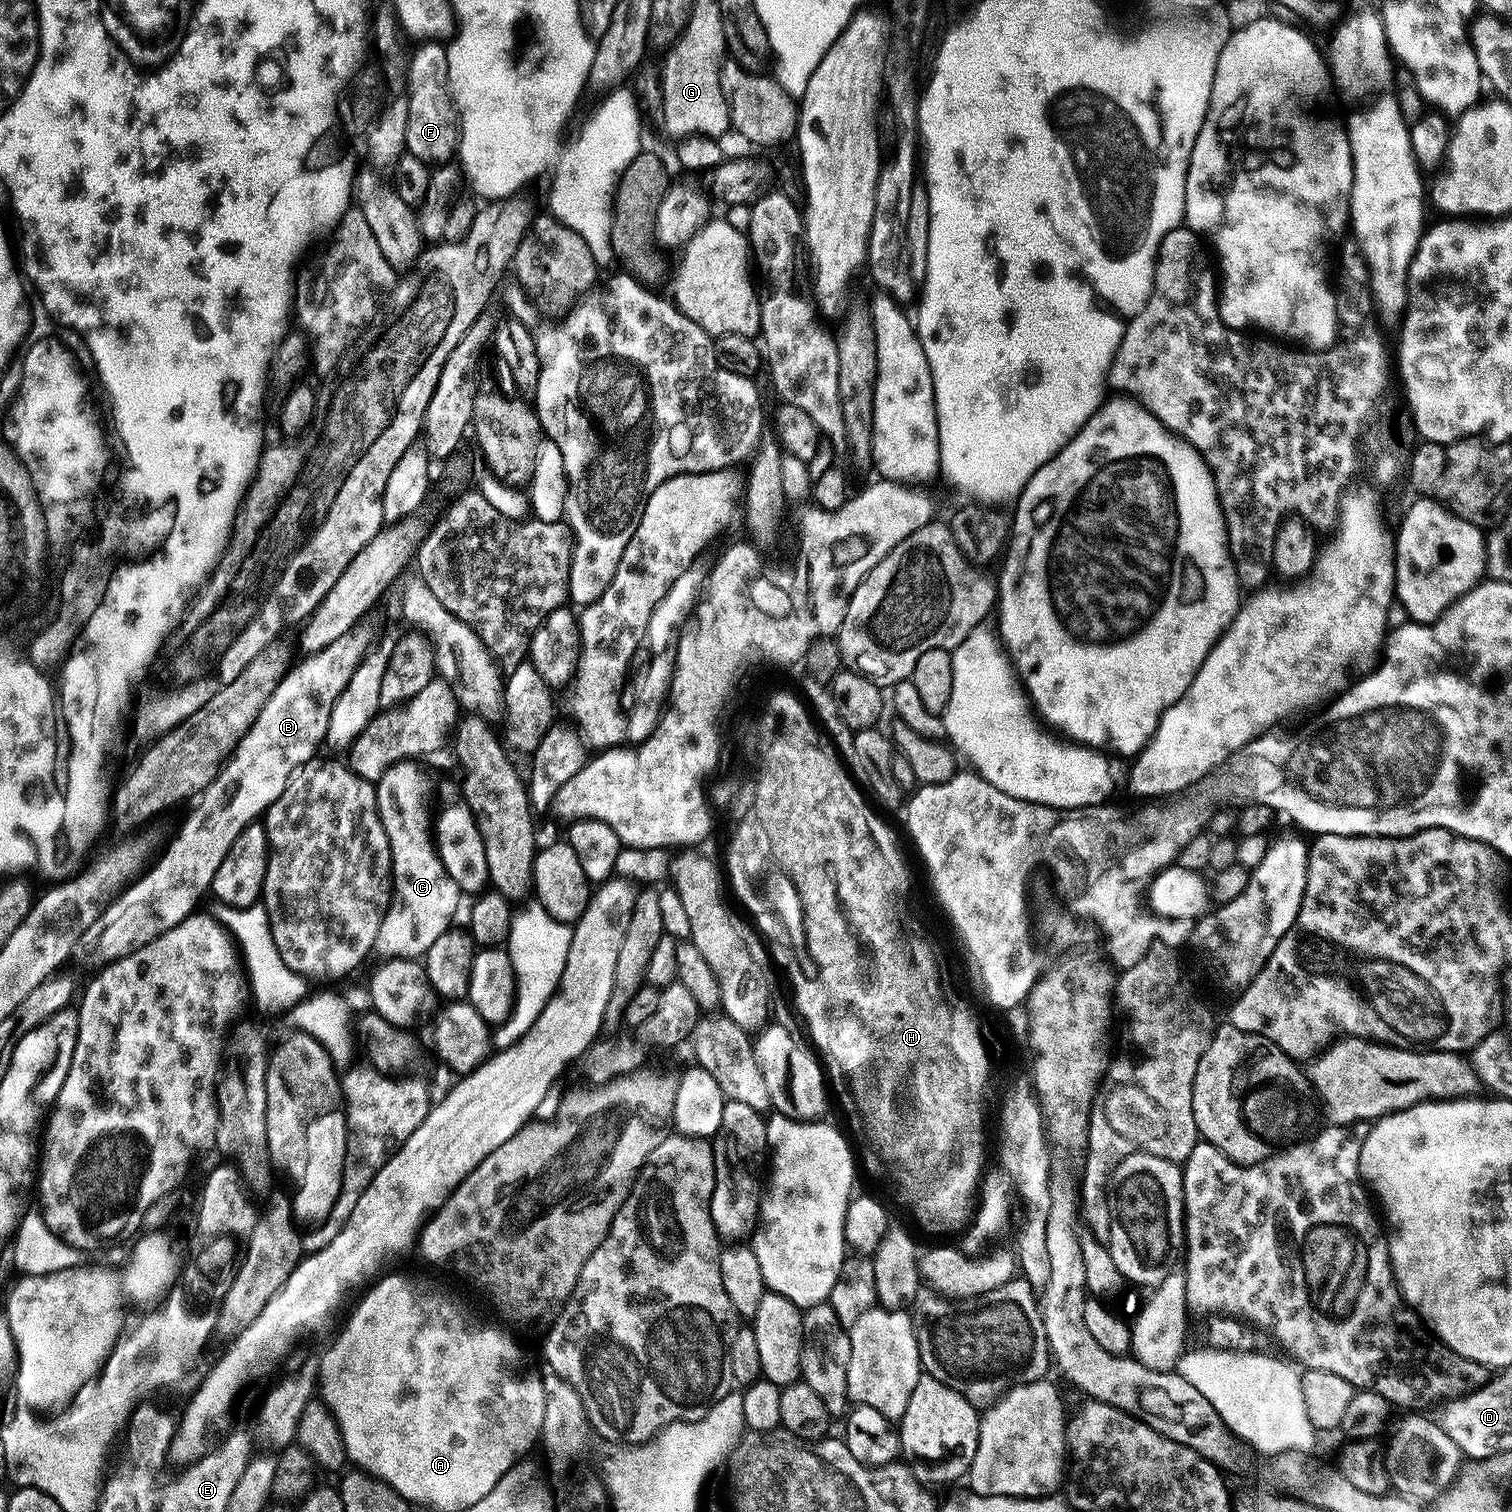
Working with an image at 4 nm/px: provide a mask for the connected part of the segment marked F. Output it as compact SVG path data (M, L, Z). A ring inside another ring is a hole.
M424 42L419 45L421 48L416 53L411 53L408 67L406 69L406 84L408 80L408 93L406 93L406 99L408 102L408 117L406 118L406 150L418 158L422 158L424 163L429 166L440 166L448 160L457 155L459 145L459 117L456 115L456 103L452 101L452 91L448 85L448 70L447 70L447 52L448 49L443 43L440 42Z

